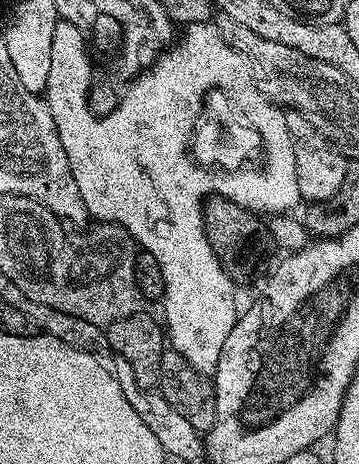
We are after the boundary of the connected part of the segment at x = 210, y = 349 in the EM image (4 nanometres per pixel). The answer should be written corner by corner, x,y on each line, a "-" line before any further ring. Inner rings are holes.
61,19
53,31
53,63
49,63
49,71
51,74
49,75
45,100
51,109
53,119
55,120
55,126
59,132
59,138
61,139
61,147
65,147
65,155
69,159
69,167
71,168
73,179
77,183
77,191
81,191
81,199
85,199
85,207
87,208
88,214
90,214
94,220
96,217
99,221
108,221
111,225
120,225
121,228
127,229
128,235
126,234
126,236
130,238
132,242
135,240
136,243
140,245
138,248
142,250
142,252
163,255
159,257
161,275
163,276
161,306
163,305
163,313
167,316
167,321
165,320
165,333
169,338
170,348
178,351
179,354
181,354
181,356
198,371
198,373
211,375
214,374
215,364
219,362
219,356
225,347
225,339
229,339
229,331
233,331
233,327
237,320
237,308
235,309
235,289
237,289
237,285
236,282
232,281
231,276
229,276
221,267
221,263
217,259
217,255
213,251
213,247
207,238
207,232
203,229
203,206
205,204
205,199
214,194
216,197
227,197
233,203
243,205
253,213
258,213
260,215
283,215
288,211
293,210
291,208
293,208
295,204
300,204
301,198
299,195
299,188
297,187
297,167
295,166
295,160
293,159
293,143
291,142
291,136
289,135
287,119
285,115
277,115
277,112
273,113
273,111
267,111
267,113
257,113
257,115
255,115
255,117
259,117
257,123
261,123
261,125
257,125
257,127
259,127
261,133
265,135
265,141
267,141
267,147
269,147
269,155
271,155
271,157
269,157
271,171
267,171
265,175
263,175
263,173
258,173
255,177
242,177
242,179
239,180
239,187
236,187
236,180
220,177
218,178
218,181
216,181
213,174
205,173
205,171
201,171
201,169
195,169
195,167
190,164
190,161
187,161
186,144
189,143
190,130
191,127
193,127
193,121
199,117
199,111
203,111
203,109
201,109
201,98
205,95
205,91
211,91
211,95
225,93
227,104
229,104
229,83
235,83
235,81
245,83
245,79
250,79
252,76
251,70
247,68
243,56
237,51
233,51
233,47
229,47
229,43
225,43
225,39
219,34
218,28
216,28
214,24
208,23
202,27
187,27
182,30
182,33
183,38
181,38
180,41
178,38
170,48
160,53
159,56
155,58
155,62
152,63
150,69
143,70
138,77
134,78
134,80
128,84
131,86
124,91
123,97
121,93
114,108
107,111
109,113
105,114
104,117
98,121
98,119
91,114
91,105
87,102
87,92
91,89
92,57
92,54
89,52
88,38
85,36
84,30
80,28
80,26
-
163,253
199,253
199,261
170,261

